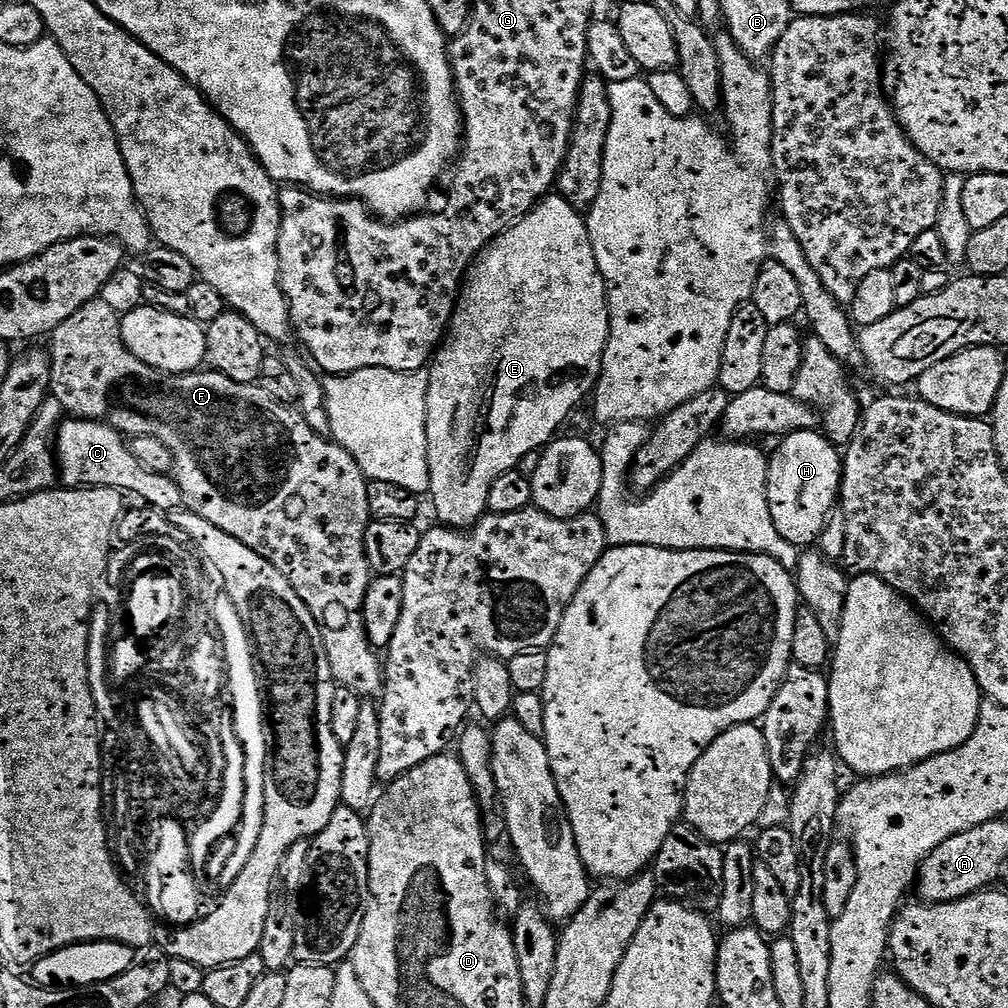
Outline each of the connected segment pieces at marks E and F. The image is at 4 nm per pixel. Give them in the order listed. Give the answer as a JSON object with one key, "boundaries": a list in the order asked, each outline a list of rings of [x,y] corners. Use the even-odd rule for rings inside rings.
{"boundaries":[[[[549,194],[530,210],[530,214],[523,216],[514,226],[510,226],[496,240],[491,240],[480,251],[479,256],[472,261],[471,268],[461,287],[456,302],[456,309],[452,311],[452,321],[448,324],[448,331],[436,349],[428,373],[428,421],[426,434],[428,435],[428,469],[430,470],[430,486],[428,492],[432,496],[432,508],[441,525],[449,528],[467,530],[488,512],[490,486],[502,478],[502,474],[521,467],[520,460],[528,455],[539,453],[541,449],[552,443],[556,432],[568,420],[568,415],[585,400],[595,389],[600,371],[602,358],[606,350],[606,342],[610,334],[610,318],[608,317],[608,291],[604,285],[602,274],[598,270],[598,262],[594,258],[594,246],[590,242],[590,234],[585,217],[581,209],[570,206],[563,196]]],[[[97,298],[86,302],[86,306],[82,306],[82,310],[74,310],[74,314],[70,314],[70,318],[66,318],[66,322],[62,322],[62,326],[58,326],[50,333],[50,341],[52,340],[52,348],[50,347],[52,358],[51,399],[53,401],[56,399],[68,411],[69,417],[82,420],[103,420],[105,424],[110,425],[111,428],[117,428],[128,438],[133,436],[158,438],[158,442],[162,442],[162,446],[166,446],[166,450],[170,450],[172,455],[174,479],[177,486],[180,487],[180,494],[187,511],[206,518],[206,522],[214,522],[214,526],[218,526],[218,530],[226,530],[226,534],[230,534],[230,538],[238,538],[238,542],[250,546],[250,550],[254,550],[254,554],[262,554],[262,558],[266,558],[270,562],[270,566],[277,568],[286,578],[286,582],[290,582],[290,586],[294,586],[298,598],[302,598],[302,602],[306,602],[310,614],[314,614],[314,618],[318,622],[322,642],[326,646],[326,658],[330,662],[332,679],[339,687],[354,690],[361,698],[372,698],[372,695],[375,697],[384,687],[384,666],[381,657],[376,657],[379,656],[377,649],[373,648],[372,643],[368,640],[364,625],[364,603],[368,597],[368,587],[374,575],[366,558],[364,539],[368,525],[373,519],[373,514],[370,510],[370,498],[368,497],[369,479],[358,466],[358,462],[354,462],[351,454],[335,440],[314,434],[314,430],[310,430],[310,425],[307,424],[306,418],[302,418],[299,410],[270,398],[270,394],[266,394],[266,390],[262,390],[259,383],[234,382],[215,370],[170,374],[146,366],[146,362],[134,358],[134,354],[130,354],[130,350],[122,338],[120,317],[112,307],[106,306],[106,302]]]]}

